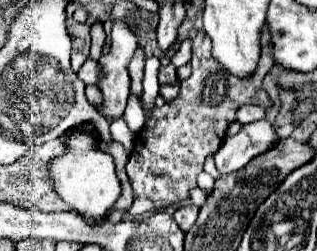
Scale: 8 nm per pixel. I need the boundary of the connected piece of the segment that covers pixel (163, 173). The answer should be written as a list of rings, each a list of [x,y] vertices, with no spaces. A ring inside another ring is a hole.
[[[267,24],[261,28],[261,58],[257,70],[253,78],[245,82],[233,78],[233,74],[225,74],[225,70],[217,66],[211,48],[209,38],[201,34],[201,48],[193,48],[193,74],[179,84],[181,92],[173,102],[153,108],[153,116],[141,128],[139,138],[135,138],[135,148],[127,162],[127,176],[135,194],[129,214],[135,218],[177,204],[189,196],[189,190],[197,186],[197,174],[203,170],[205,158],[219,150],[227,126],[235,122],[235,110],[241,104],[257,104],[263,108],[271,104],[267,92],[261,90],[261,80],[275,64]]]

